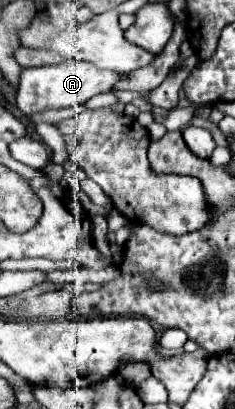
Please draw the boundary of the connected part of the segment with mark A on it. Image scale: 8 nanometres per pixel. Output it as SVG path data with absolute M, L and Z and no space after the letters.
M68 59L58 65L22 69L20 81L18 81L16 107L22 115L32 115L32 113L38 113L44 109L62 109L62 107L84 105L90 97L112 89L122 77L126 77L126 75L116 73L116 71L102 71L94 63L78 61L78 59Z

